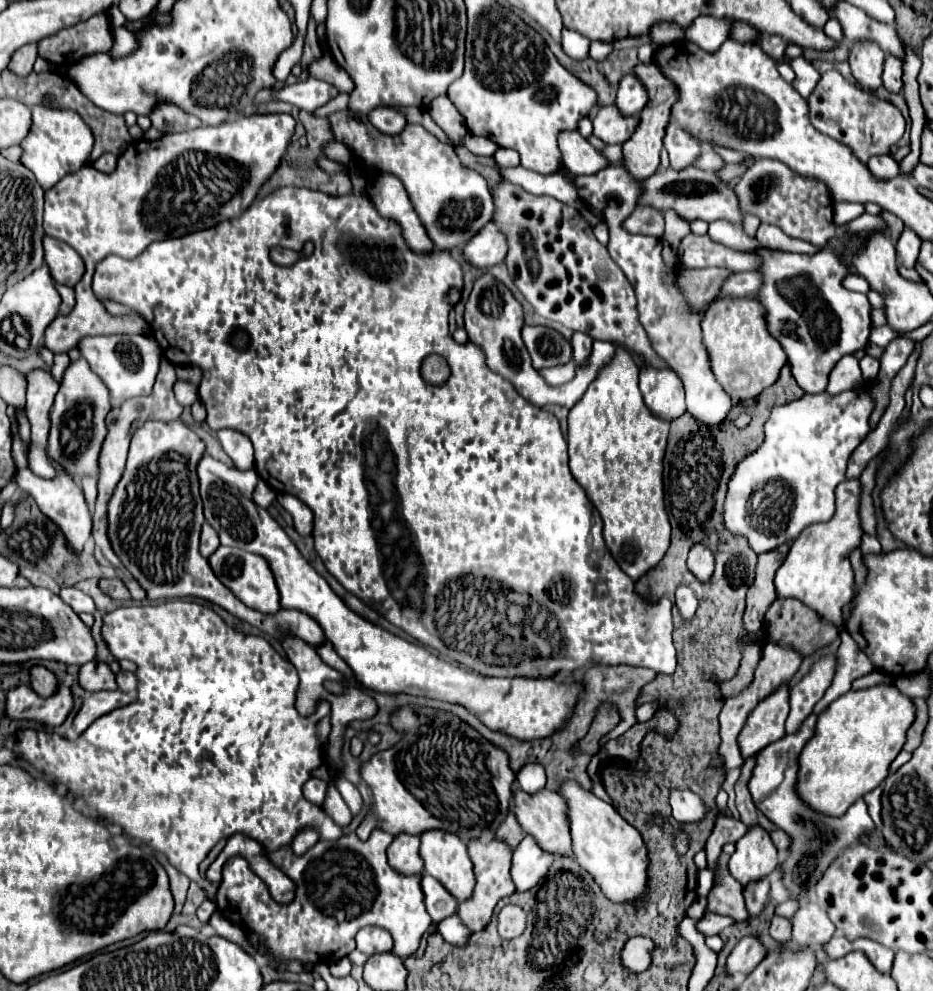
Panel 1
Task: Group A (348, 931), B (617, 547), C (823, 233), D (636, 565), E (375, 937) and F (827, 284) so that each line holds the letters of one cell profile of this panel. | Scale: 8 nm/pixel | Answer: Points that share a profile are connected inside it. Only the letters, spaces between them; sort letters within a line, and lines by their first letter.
A
B D
C
E
F

